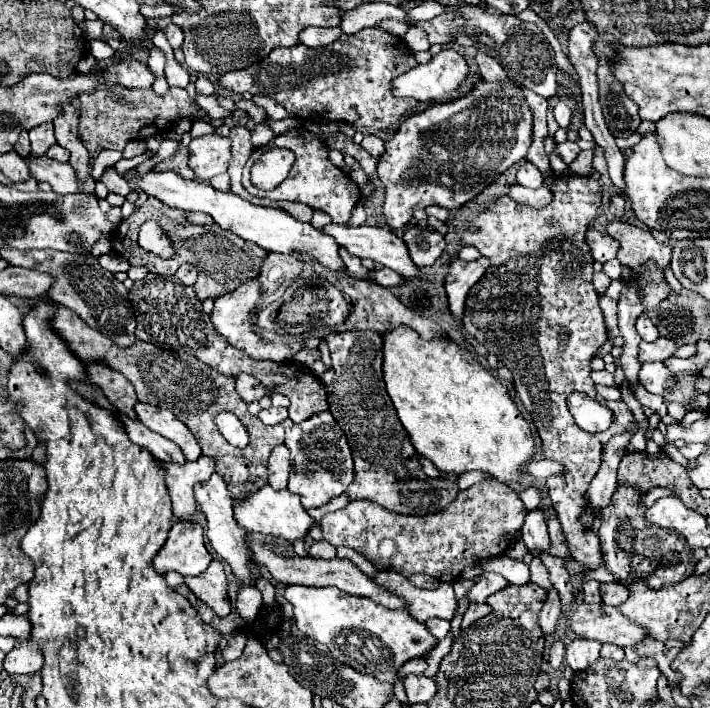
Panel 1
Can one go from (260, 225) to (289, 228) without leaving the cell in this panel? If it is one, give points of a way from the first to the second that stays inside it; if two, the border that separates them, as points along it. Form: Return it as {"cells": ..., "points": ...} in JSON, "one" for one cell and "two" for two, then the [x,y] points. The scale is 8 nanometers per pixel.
{"cells":"one","points":[[274,225]]}

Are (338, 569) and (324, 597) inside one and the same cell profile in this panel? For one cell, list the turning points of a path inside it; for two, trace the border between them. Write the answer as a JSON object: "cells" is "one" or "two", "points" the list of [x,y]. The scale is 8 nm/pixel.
{"cells":"two","points":[[284,587],[290,584],[303,584],[304,586],[311,587],[336,587],[352,596],[370,598],[370,600],[390,610],[407,609]]}

